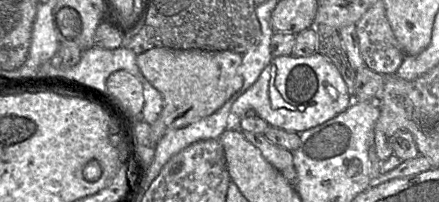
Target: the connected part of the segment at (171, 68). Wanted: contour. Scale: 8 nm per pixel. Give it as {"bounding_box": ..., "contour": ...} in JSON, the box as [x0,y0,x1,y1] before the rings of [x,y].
{"bounding_box":[136,47,243,143],"contour":[[[154,47],[136,57],[143,76],[163,96],[164,106],[158,119],[151,124],[152,141],[158,143],[169,131],[185,127],[217,111],[243,85],[237,68],[242,54],[201,49]]]}

